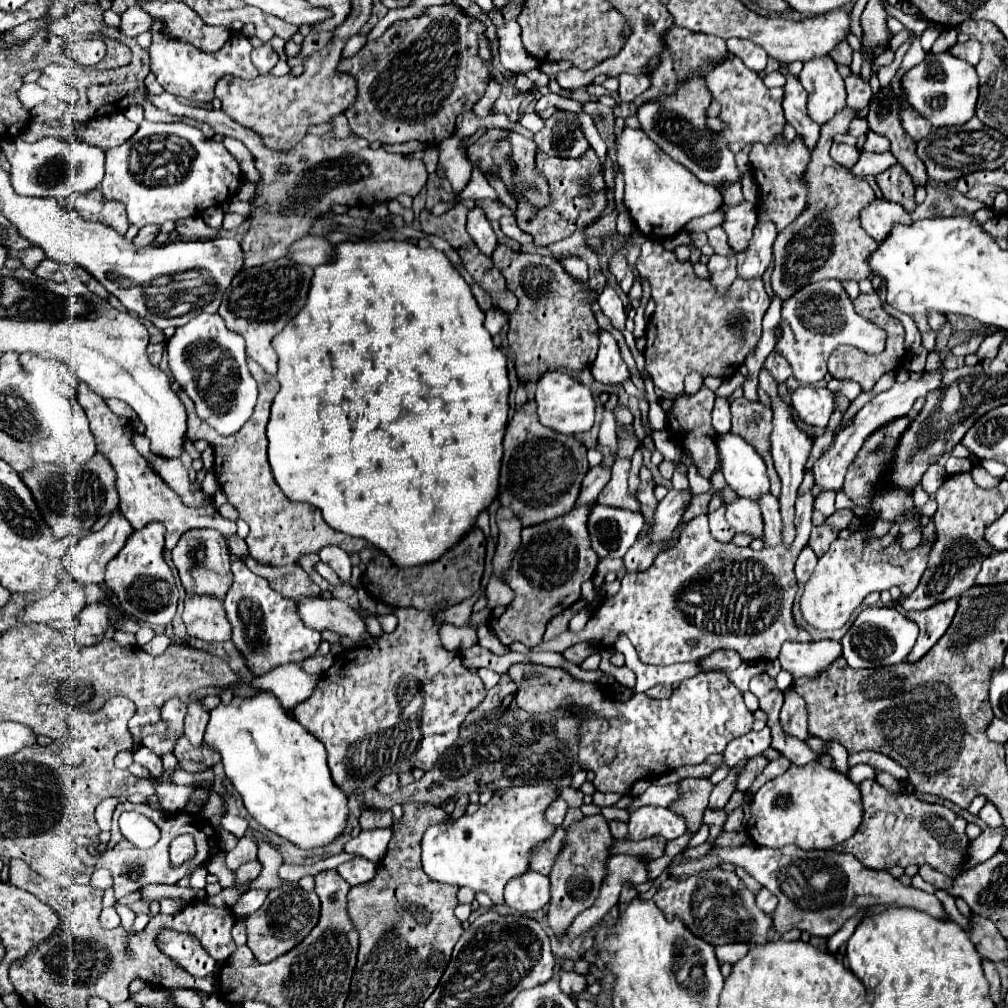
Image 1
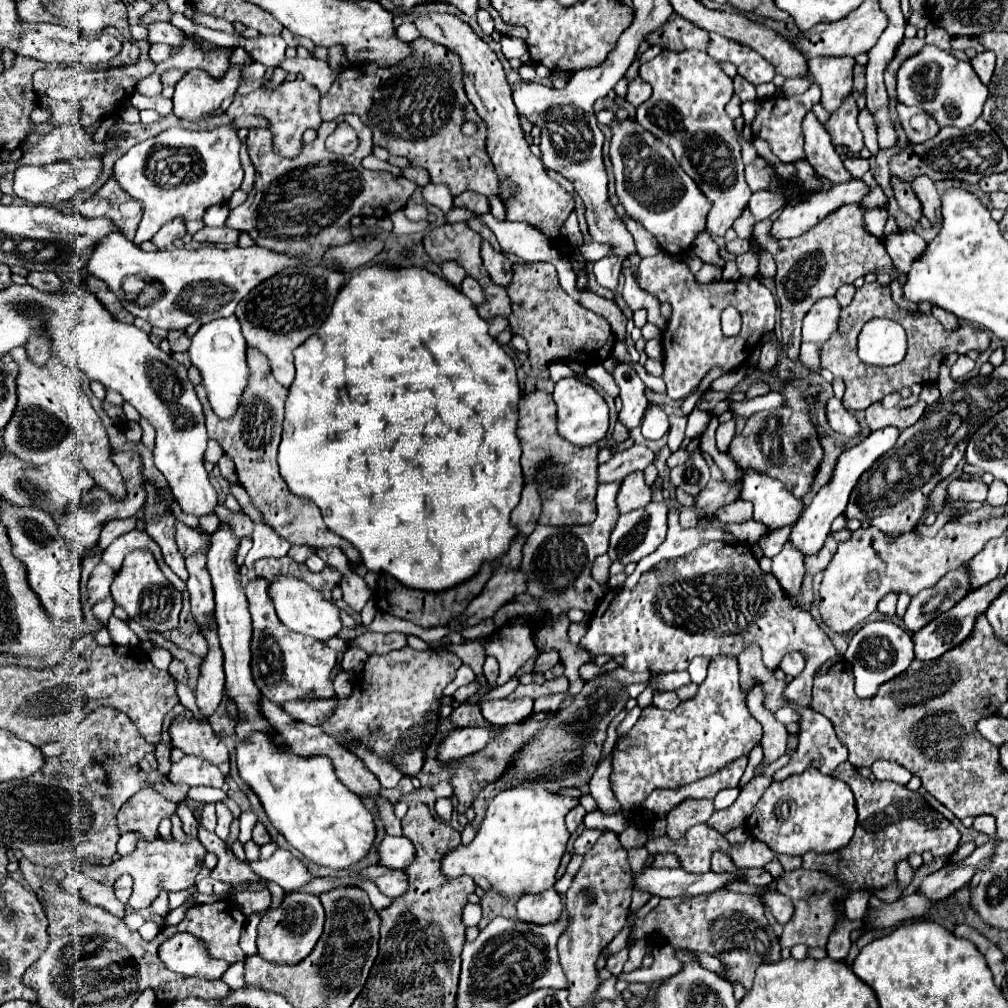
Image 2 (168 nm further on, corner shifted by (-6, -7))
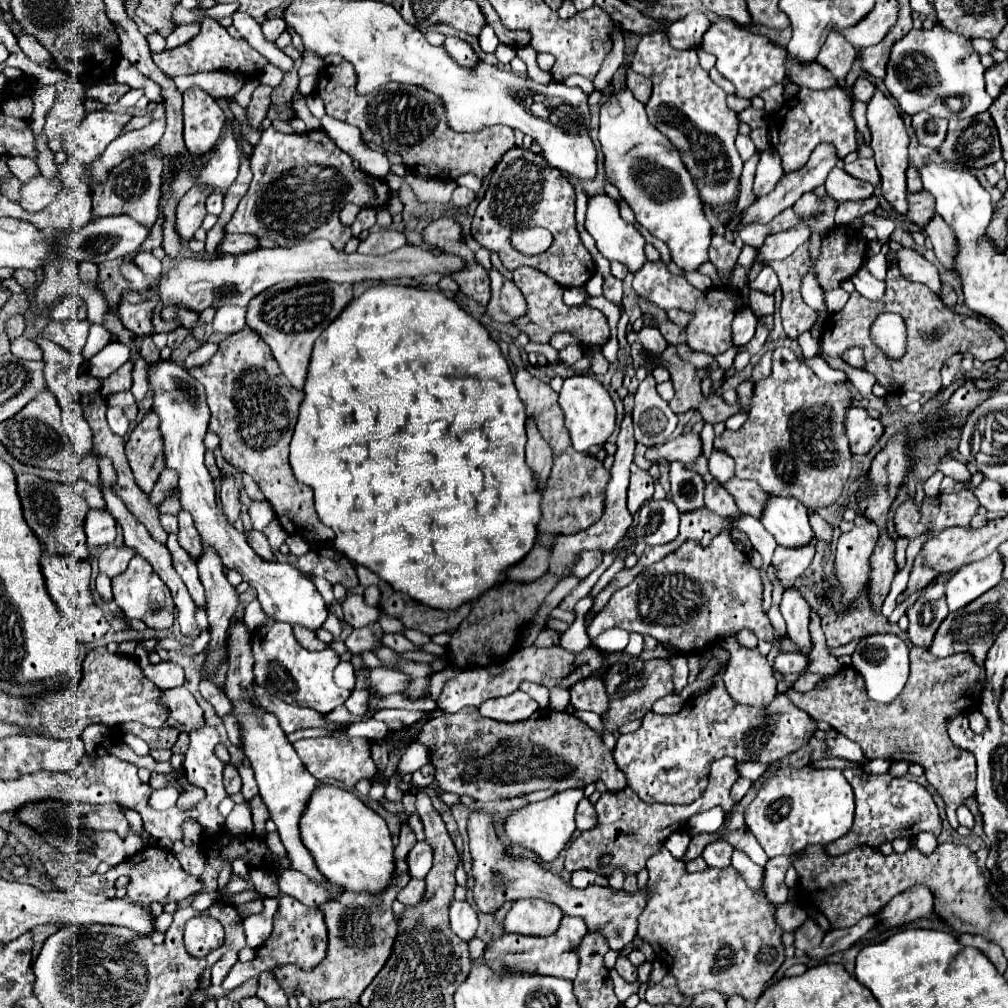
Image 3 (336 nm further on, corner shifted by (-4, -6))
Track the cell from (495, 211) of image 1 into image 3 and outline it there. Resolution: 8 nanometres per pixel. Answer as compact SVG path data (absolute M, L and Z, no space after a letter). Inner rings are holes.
M458 186L454 190L454 194L452 194L452 204L458 206L458 208L462 208L462 206L468 206L470 202L474 202L474 198L476 198L476 194L472 190L468 190L464 186Z

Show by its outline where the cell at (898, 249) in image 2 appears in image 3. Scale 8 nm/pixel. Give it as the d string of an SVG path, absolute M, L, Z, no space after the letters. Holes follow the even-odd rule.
M900 248L896 252L896 262L906 280L912 282L922 282L926 284L932 292L940 294L940 278L938 270L934 264L930 264L922 254L918 254L914 248Z

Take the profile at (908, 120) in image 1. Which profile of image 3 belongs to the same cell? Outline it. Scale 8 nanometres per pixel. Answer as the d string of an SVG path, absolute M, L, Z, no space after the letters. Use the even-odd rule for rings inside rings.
M926 112L912 116L912 128L914 128L916 138L922 146L938 148L946 138L946 120L932 118Z

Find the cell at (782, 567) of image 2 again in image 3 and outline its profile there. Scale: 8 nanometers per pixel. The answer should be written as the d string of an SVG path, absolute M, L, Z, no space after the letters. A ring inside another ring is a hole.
M788 586L782 602L780 602L780 612L788 624L788 636L802 648L804 654L810 652L810 634L808 634L808 624L810 624L810 606L804 600L800 588Z

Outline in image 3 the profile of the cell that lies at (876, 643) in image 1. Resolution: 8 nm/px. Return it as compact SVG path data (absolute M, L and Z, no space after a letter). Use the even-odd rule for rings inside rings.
M892 632L864 636L858 642L856 650L852 652L852 666L862 674L866 694L870 700L890 702L902 692L908 680L908 646L898 634L892 634Z

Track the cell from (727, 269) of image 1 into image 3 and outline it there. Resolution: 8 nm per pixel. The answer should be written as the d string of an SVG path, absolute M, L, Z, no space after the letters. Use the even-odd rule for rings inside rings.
M798 224L790 230L772 234L764 240L762 248L756 252L756 260L758 264L768 264L772 260L784 260L786 256L790 256L800 244L804 244L810 238L810 230L804 224Z

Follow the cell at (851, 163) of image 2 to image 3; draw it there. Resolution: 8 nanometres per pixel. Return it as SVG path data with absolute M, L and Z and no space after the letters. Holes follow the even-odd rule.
M856 158L854 162L848 162L844 164L844 170L854 176L854 178L860 178L860 180L866 180L870 184L878 184L880 182L880 174L876 170L876 164L874 164L874 158Z

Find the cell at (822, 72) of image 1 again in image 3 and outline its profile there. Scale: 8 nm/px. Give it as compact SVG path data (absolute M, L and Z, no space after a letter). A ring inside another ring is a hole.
M830 32L820 54L816 56L816 62L822 64L836 80L844 80L852 68L854 56L856 56L854 46L842 40L838 32Z

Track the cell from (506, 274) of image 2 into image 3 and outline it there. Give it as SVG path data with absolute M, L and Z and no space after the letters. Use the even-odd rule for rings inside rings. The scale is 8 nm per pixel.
M490 268L488 276L492 298L486 306L486 316L500 324L512 322L514 318L522 316L526 312L526 302L518 286L512 280L504 278L496 268Z

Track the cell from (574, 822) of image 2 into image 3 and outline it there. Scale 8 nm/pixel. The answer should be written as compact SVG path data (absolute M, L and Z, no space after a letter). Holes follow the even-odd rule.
M588 798L580 800L578 810L576 810L576 828L578 830L590 830L596 824L596 812L594 806L590 804Z

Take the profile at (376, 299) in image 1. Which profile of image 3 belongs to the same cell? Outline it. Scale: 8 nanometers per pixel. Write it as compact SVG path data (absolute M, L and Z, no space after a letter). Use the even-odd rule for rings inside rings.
M382 284L382 286L374 286L368 288L364 294L360 294L358 298L354 298L342 312L340 316L334 320L334 324L330 324L322 336L318 338L318 342L314 342L312 348L312 356L310 356L310 364L308 364L308 374L306 374L306 382L304 382L304 400L300 404L300 416L298 416L298 424L294 428L294 436L290 442L290 466L294 472L294 478L300 484L306 484L314 490L314 504L316 504L316 512L318 518L322 520L322 524L330 526L336 532L336 540L334 546L338 552L342 552L344 556L348 556L350 560L370 568L372 572L376 572L382 580L386 580L392 588L396 588L398 592L422 602L422 604L430 604L432 608L458 608L458 604L464 604L466 600L476 600L482 592L486 592L488 588L492 588L494 584L504 580L504 572L508 566L516 564L518 560L522 560L536 538L536 524L538 524L538 516L540 516L540 494L536 492L536 482L534 476L530 472L530 468L524 462L524 444L526 444L526 414L524 414L524 404L518 398L516 386L514 386L514 376L510 372L510 366L506 362L506 358L500 352L500 346L496 344L496 340L492 340L492 336L488 334L488 330L468 312L464 312L454 300L446 298L440 290L422 290L420 286L390 286L390 284Z

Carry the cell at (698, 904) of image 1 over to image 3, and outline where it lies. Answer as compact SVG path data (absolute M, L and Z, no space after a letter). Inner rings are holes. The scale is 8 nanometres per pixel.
M666 848L652 854L650 860L646 860L646 868L650 868L650 898L638 918L638 936L648 942L654 954L668 966L678 990L690 998L706 988L714 988L726 998L740 994L754 1002L784 962L784 946L780 940L784 930L774 922L774 906L766 900L764 892L752 892L734 868L708 868L690 874L686 872L686 864L674 858Z

